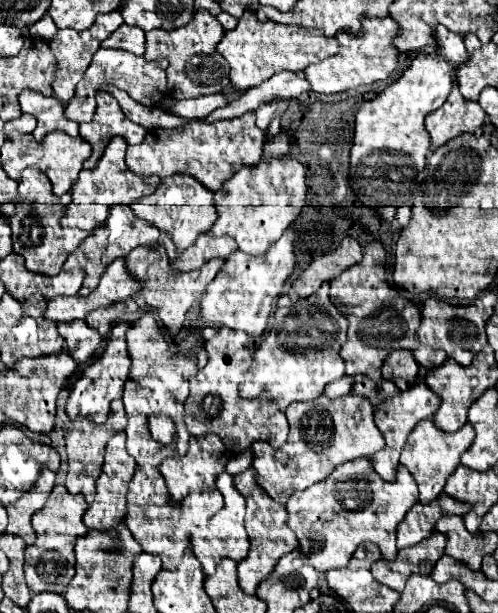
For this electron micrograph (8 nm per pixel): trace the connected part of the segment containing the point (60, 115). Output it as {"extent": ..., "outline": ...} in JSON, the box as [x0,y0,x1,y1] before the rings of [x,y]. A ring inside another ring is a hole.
{"extent":[19,89,79,141],"outline":[[[25,89],[19,95],[19,105],[23,113],[31,113],[37,117],[37,129],[33,131],[35,141],[41,141],[49,131],[65,131],[69,135],[79,135],[79,125],[65,117],[65,107],[57,97],[45,97],[31,89]]]}

